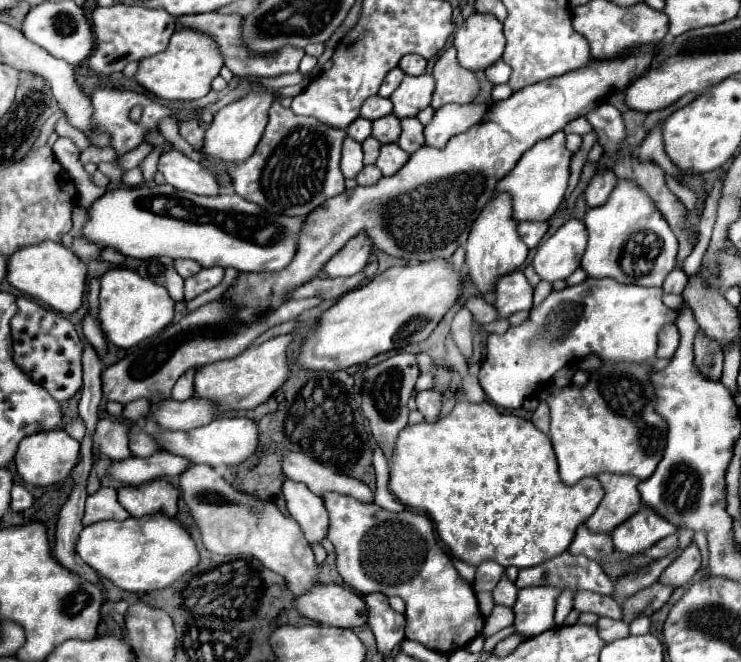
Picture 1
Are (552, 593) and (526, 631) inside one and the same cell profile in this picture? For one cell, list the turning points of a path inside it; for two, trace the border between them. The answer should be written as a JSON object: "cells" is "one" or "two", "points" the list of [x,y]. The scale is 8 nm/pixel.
{"cells":"one","points":[[541,611]]}

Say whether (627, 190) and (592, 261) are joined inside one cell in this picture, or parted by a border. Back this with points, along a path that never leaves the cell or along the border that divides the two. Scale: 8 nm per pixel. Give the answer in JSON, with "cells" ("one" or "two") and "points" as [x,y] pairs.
{"cells":"one","points":[[627,200]]}

